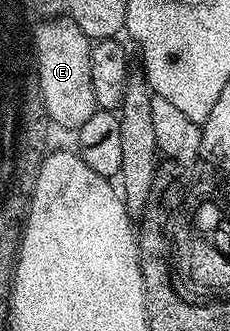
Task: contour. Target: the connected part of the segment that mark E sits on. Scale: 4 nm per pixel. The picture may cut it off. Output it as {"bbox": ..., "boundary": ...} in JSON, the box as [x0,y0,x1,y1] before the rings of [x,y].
{"bbox":[36,17,98,128],"boundary":[[[69,17],[43,18],[43,23],[36,44],[36,76],[46,106],[46,116],[55,128],[80,128],[98,107],[90,76],[92,40]]]}

